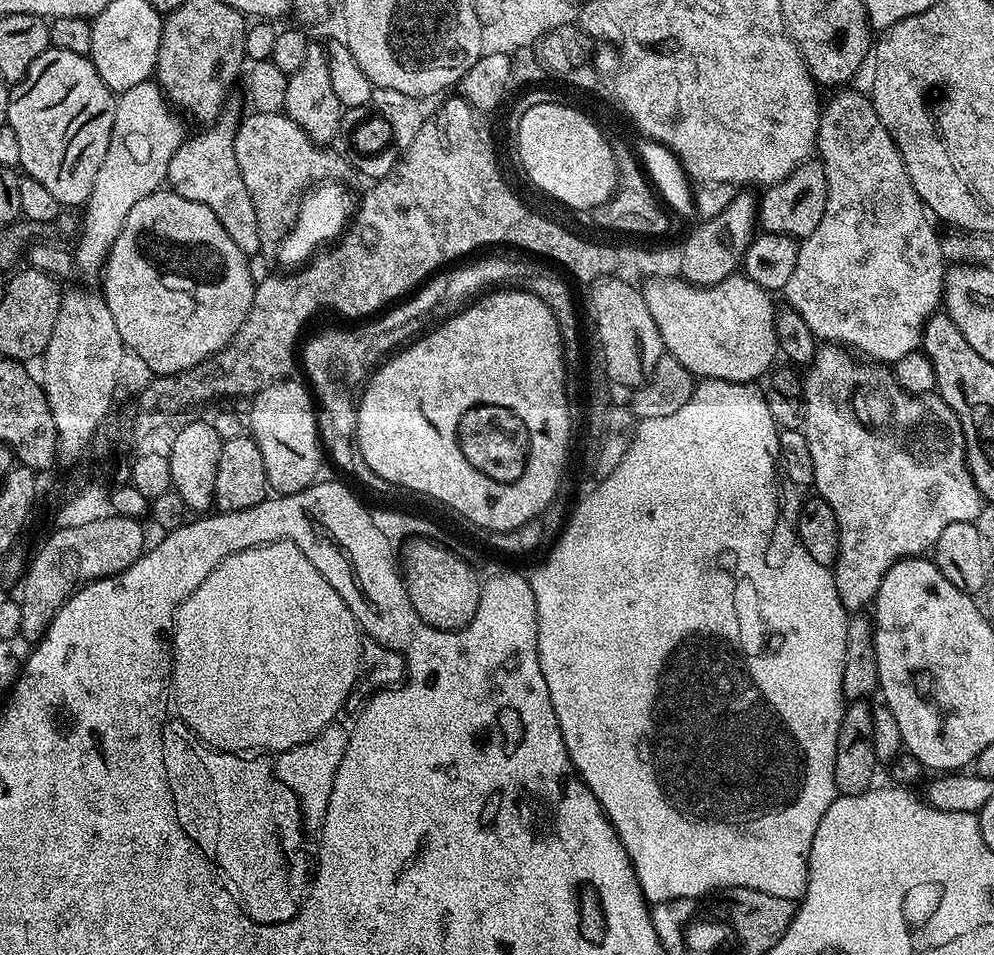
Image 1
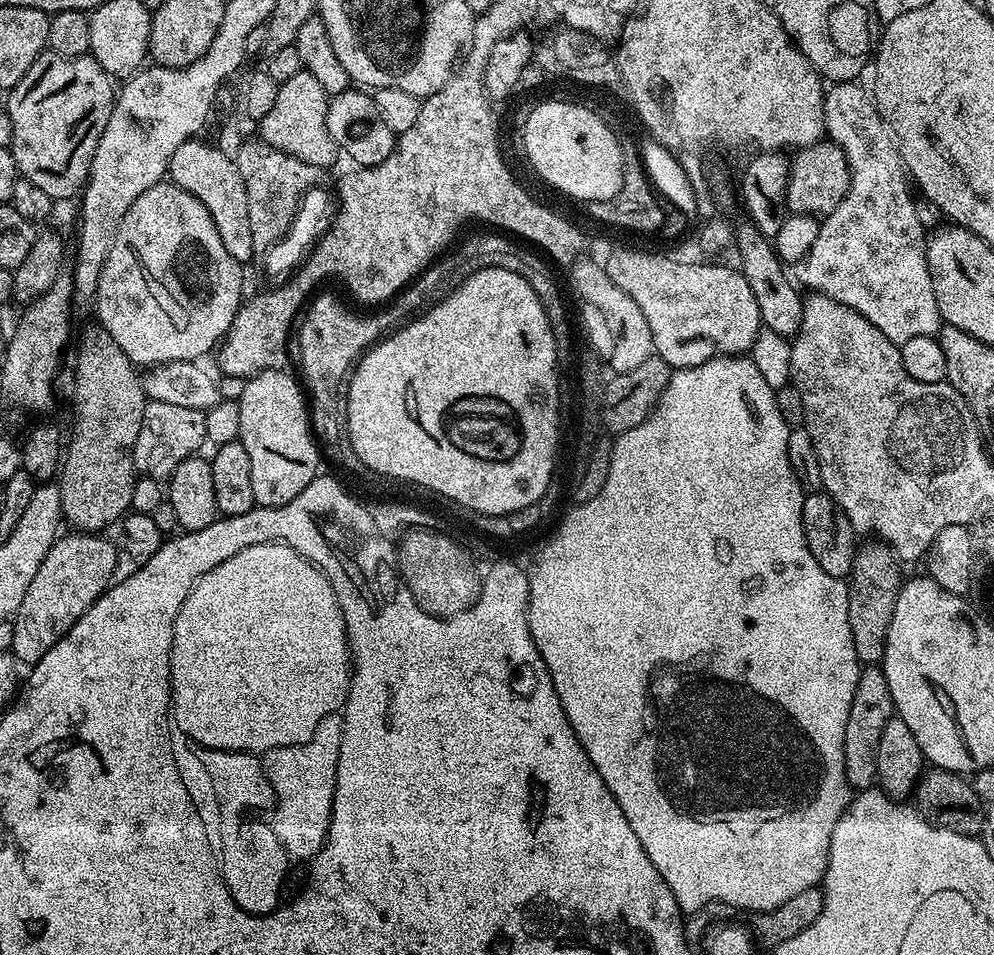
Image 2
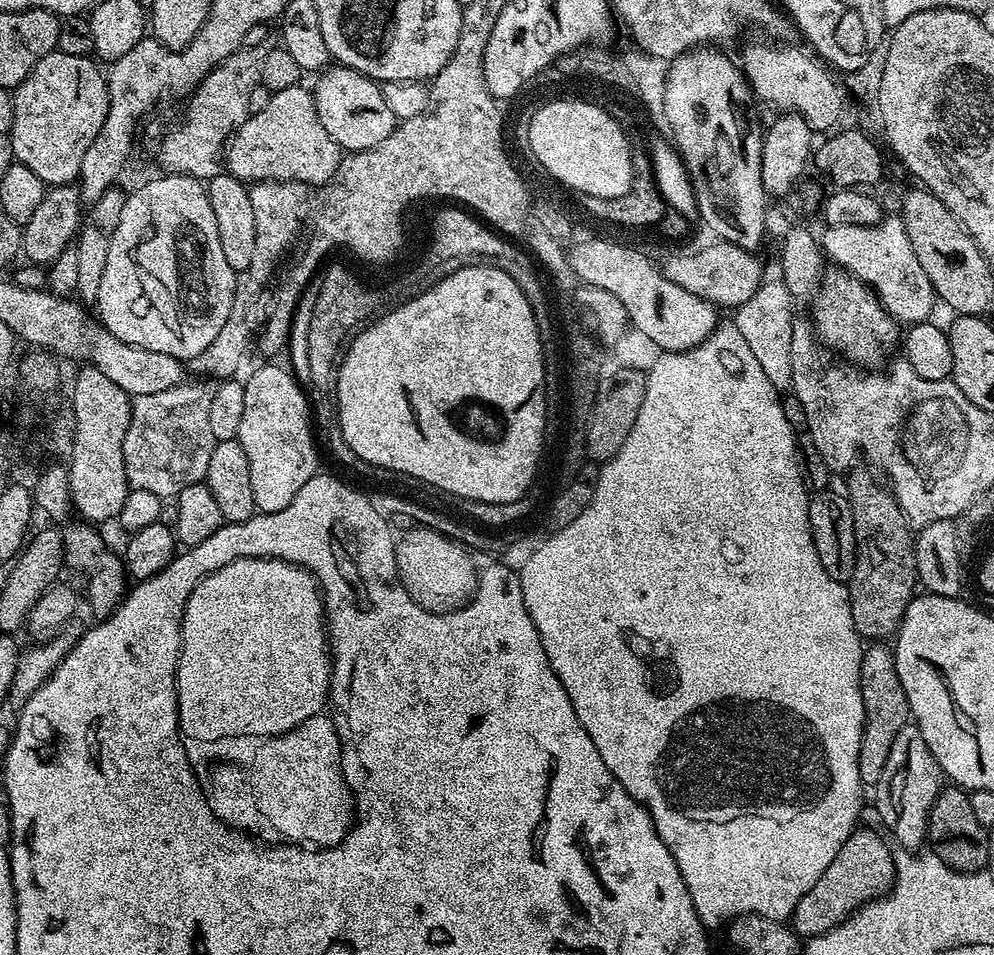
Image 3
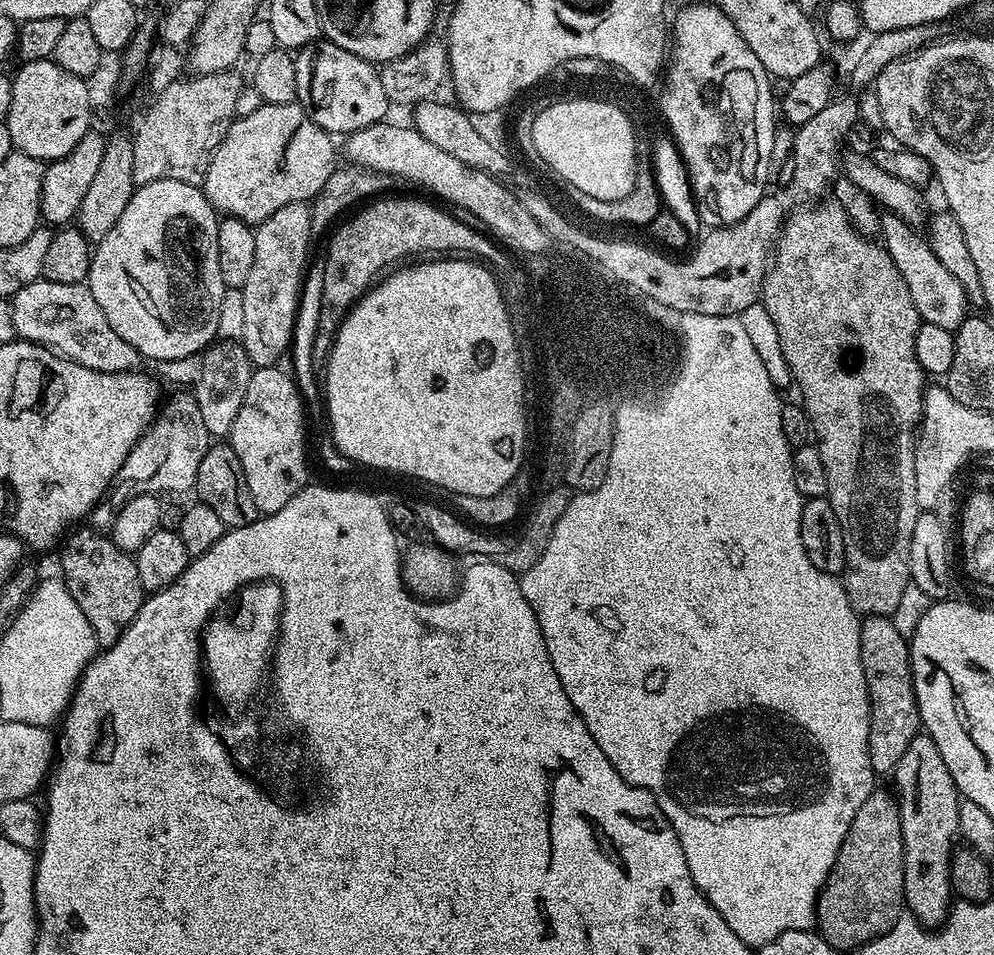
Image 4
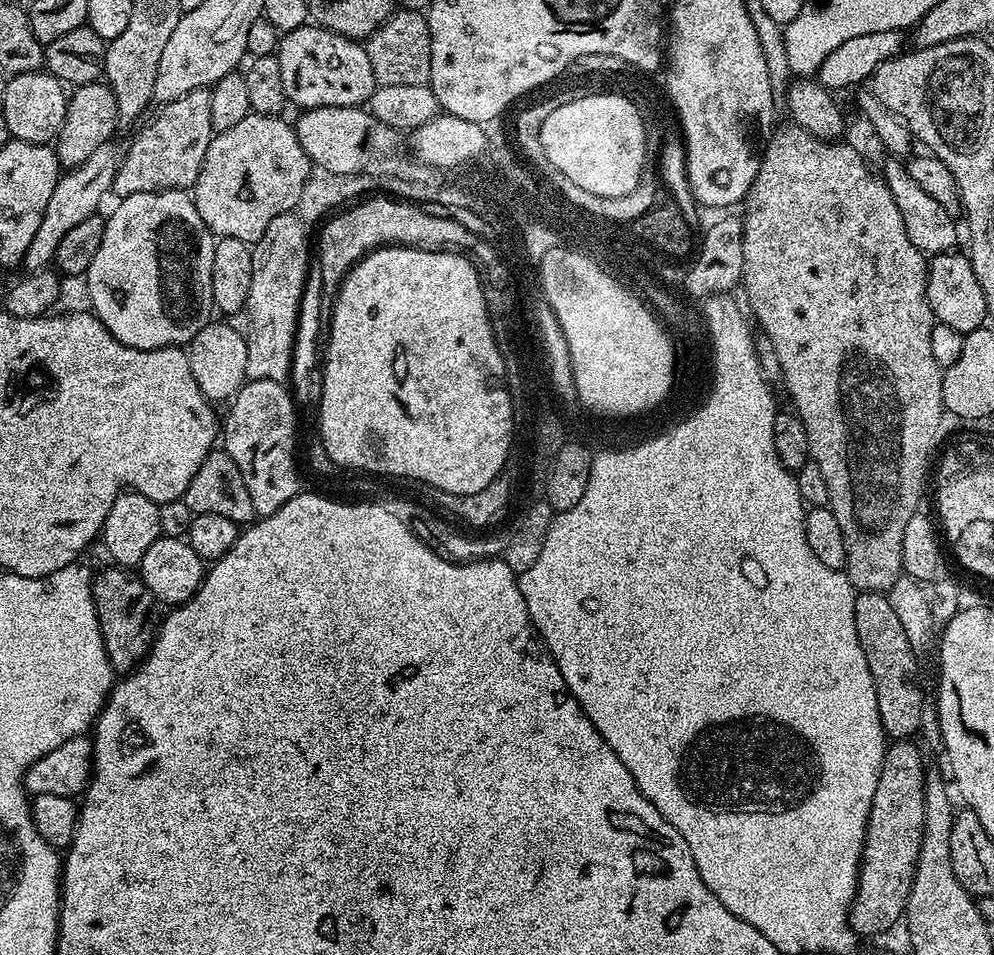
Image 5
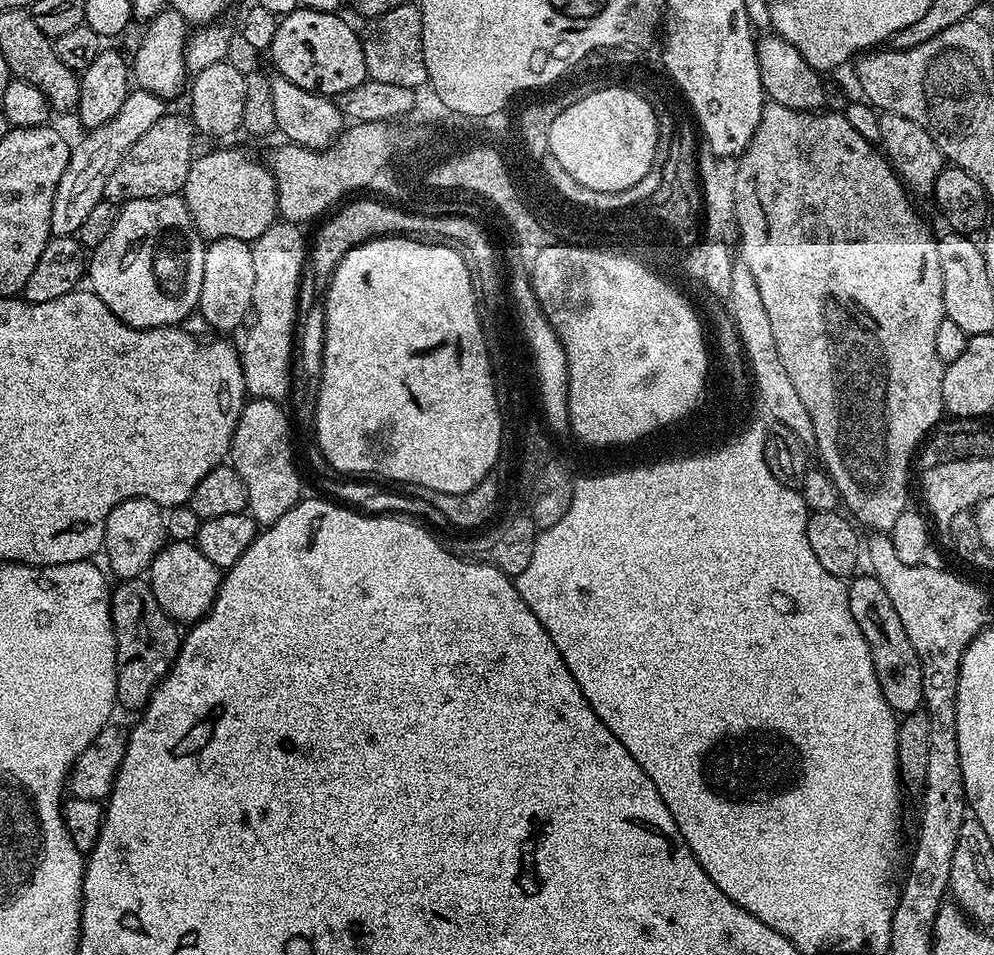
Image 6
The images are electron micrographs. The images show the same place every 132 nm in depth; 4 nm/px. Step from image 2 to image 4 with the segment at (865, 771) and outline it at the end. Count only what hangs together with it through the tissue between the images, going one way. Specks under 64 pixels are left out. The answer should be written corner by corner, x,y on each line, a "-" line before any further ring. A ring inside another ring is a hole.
887,616
863,617
860,625
860,653
862,670
866,674
868,701
870,702
870,738
868,753
870,766
878,774
895,773
906,746
921,735
920,711
912,681
912,654
910,640
900,633
895,619

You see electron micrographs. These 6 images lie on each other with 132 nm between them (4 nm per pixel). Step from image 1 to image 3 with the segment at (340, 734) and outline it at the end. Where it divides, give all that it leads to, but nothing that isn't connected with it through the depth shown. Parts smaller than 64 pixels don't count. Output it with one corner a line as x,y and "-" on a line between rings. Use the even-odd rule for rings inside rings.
322,715
309,719
299,731
283,739
261,743
249,736
226,737
221,739
216,749
222,756
249,763
250,775
253,784
256,784
260,804
281,832
286,832
288,836
297,839
316,840
317,843
327,844
339,840
341,833
348,832
351,828
354,822
355,800
340,772
340,739
337,736
336,725
328,724
327,719
-
276,786
278,786
278,798
271,798
270,787

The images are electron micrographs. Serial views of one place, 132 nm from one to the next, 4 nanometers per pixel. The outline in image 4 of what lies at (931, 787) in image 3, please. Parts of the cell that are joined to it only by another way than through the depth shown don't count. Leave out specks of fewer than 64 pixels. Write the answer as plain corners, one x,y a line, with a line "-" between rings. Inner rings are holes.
926,734
916,736
914,738
914,742
910,742
910,746
906,746
906,754
902,754
902,759
898,762
898,766
894,773
894,779
896,779
894,795
896,803
900,805
902,842
904,843
904,903
907,911
918,923
924,925
926,928
935,930
948,919
948,914
952,911
954,903
954,893
952,890
952,857
954,855
954,843
952,844
952,839
957,839
960,830
960,801
962,797
959,790
956,788
954,778
950,778
950,770
946,770
946,762
942,762
942,754
938,750
938,746
934,742
934,738
930,738

